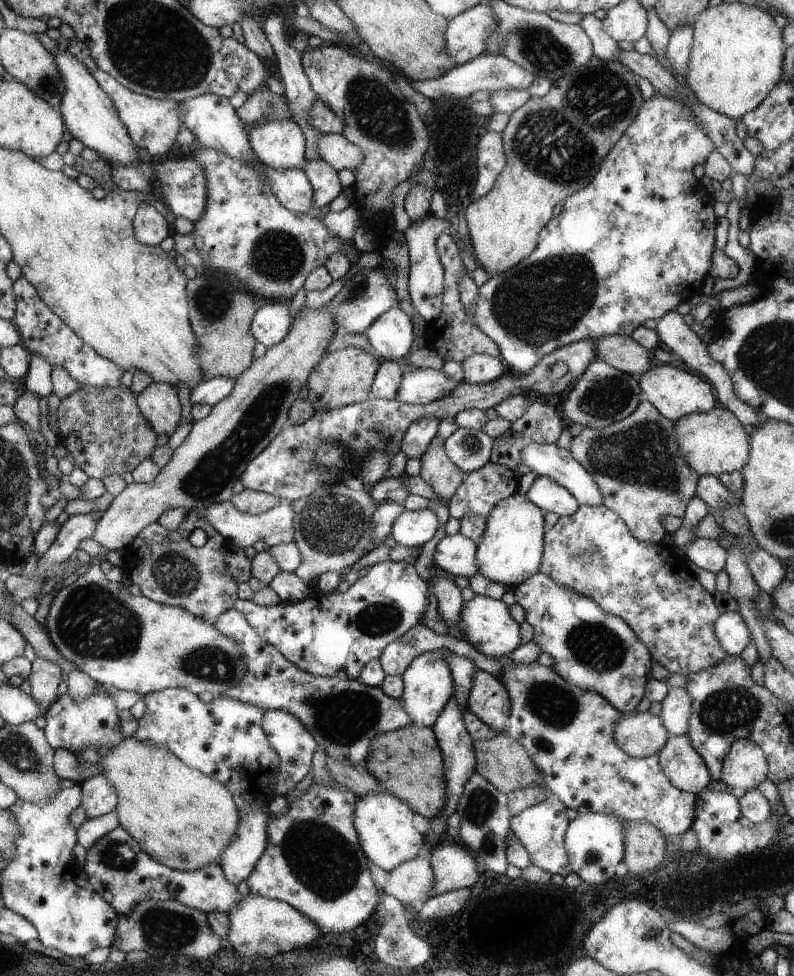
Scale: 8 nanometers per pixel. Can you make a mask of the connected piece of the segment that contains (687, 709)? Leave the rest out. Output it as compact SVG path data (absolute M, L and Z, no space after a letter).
M669 687L666 697L661 701L660 718L669 728L671 736L688 734L688 723L692 716L692 700L682 687Z

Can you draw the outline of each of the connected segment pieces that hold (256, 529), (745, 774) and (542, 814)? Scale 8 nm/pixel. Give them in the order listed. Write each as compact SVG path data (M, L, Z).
M230 501L216 502L208 508L196 508L194 510L204 522L214 526L221 535L228 539L232 545L241 549L252 546L257 540L268 544L268 546L284 545L293 542L293 508L290 502L280 504L259 515L250 515L240 512Z
M740 738L729 748L721 770L720 782L728 786L728 790L734 795L738 794L740 799L742 794L749 790L756 789L760 782L764 782L769 777L769 764L765 750L760 743L750 740L750 738Z
M551 792L544 802L538 802L524 810L522 814L512 817L512 832L520 840L522 846L528 850L532 865L543 868L546 872L568 876L572 872L572 863L565 847L565 833L568 832L569 820L566 816L565 803L556 798Z

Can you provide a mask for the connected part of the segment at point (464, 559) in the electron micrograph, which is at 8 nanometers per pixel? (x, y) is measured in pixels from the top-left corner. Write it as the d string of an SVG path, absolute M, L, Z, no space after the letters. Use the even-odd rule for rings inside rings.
M458 532L446 535L434 548L433 564L450 575L472 578L481 570L477 543Z

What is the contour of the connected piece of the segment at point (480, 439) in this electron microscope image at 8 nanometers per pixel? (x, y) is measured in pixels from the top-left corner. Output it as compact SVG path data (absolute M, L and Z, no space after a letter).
M458 427L445 439L449 458L466 474L480 470L490 461L492 438L484 432Z

